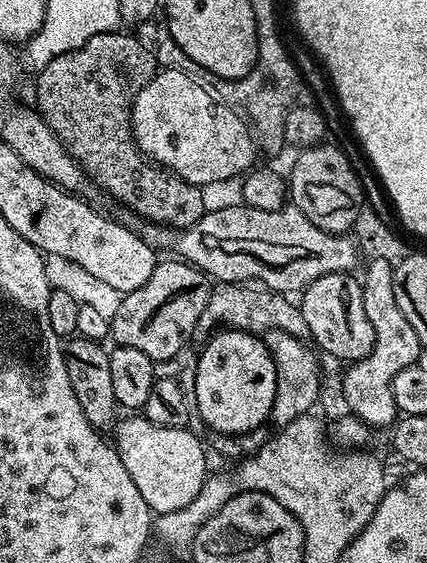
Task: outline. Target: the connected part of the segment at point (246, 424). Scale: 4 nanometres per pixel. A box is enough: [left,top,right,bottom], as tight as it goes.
[191,328,276,435]

